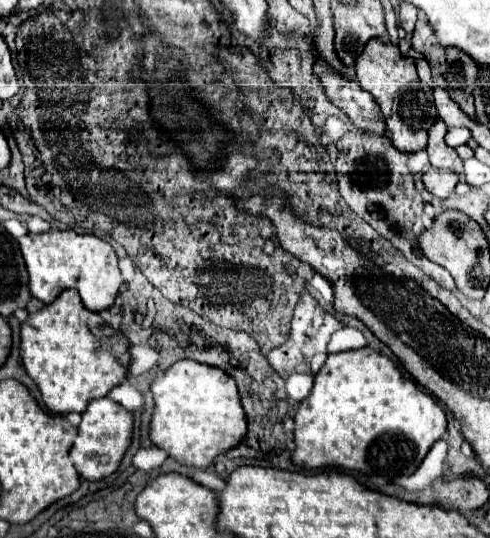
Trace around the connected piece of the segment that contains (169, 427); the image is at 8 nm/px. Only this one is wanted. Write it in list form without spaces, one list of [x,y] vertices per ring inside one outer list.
[[[181,359],[153,381],[151,391],[155,397],[151,441],[183,465],[209,467],[217,455],[227,453],[247,435],[237,385],[223,369]]]

